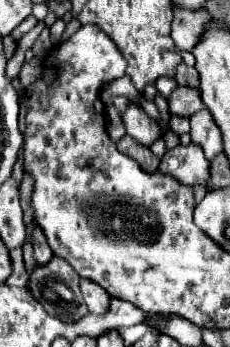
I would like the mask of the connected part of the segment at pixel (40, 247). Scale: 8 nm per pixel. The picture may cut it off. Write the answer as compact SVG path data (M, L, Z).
M35 225L35 229L33 229L33 247L35 247L37 265L49 263L49 259L53 257L53 253L51 253L51 249L47 245L47 239L45 239L45 235L43 235L43 231L41 231L39 225Z

